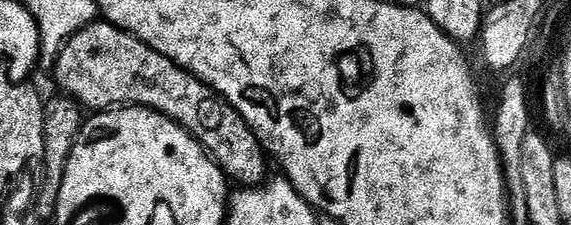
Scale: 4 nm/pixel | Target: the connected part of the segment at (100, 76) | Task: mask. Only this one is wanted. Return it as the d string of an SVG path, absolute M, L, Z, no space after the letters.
M96 20L66 41L63 48L57 60L57 82L65 89L62 91L80 102L86 111L104 112L130 106L158 110L195 138L226 178L241 182L237 184L245 188L257 188L266 181L270 159L257 133L239 111L222 94L215 93L207 83L155 52L155 48L134 34Z

